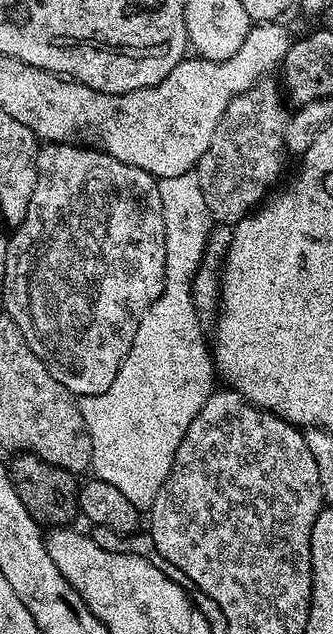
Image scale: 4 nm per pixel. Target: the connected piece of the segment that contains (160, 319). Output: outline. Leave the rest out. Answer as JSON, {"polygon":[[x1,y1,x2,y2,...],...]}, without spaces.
{"polygon":[[196,173,162,178,157,187,165,225,165,287,159,300,143,312,131,352,123,360,115,380,111,380,111,388,102,394,84,395,79,402,85,427,91,436,92,473,111,484,111,488,119,488,130,504,138,508,152,507,155,496,159,496,159,488,163,488,171,472,175,452,191,420,199,416,199,408,207,404,215,389,213,356,210,347,201,343,203,327,197,320,193,303,193,276,202,269,204,262,201,261,206,261,205,244,215,219,207,208,207,200,203,200,203,188,199,188]]}

